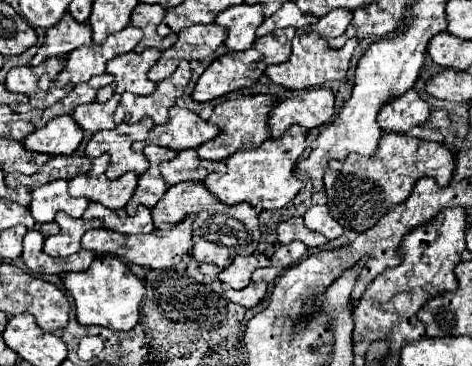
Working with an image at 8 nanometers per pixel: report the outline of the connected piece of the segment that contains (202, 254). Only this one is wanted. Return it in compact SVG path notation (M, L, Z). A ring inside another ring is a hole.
M180 182L176 186L170 186L166 194L160 198L160 204L152 208L152 220L154 226L160 230L166 230L172 226L172 220L176 220L176 208L196 208L190 212L196 212L194 220L194 232L192 232L192 258L198 262L216 264L220 268L226 268L232 264L236 256L248 256L254 254L258 242L260 242L260 230L258 230L258 214L250 204L222 204L206 192L206 188L200 182ZM186 188L190 188L186 192Z

